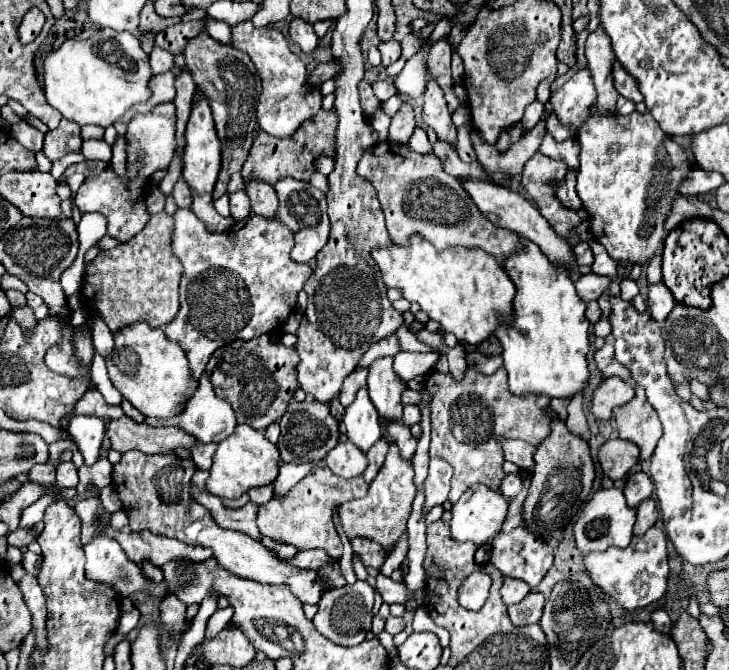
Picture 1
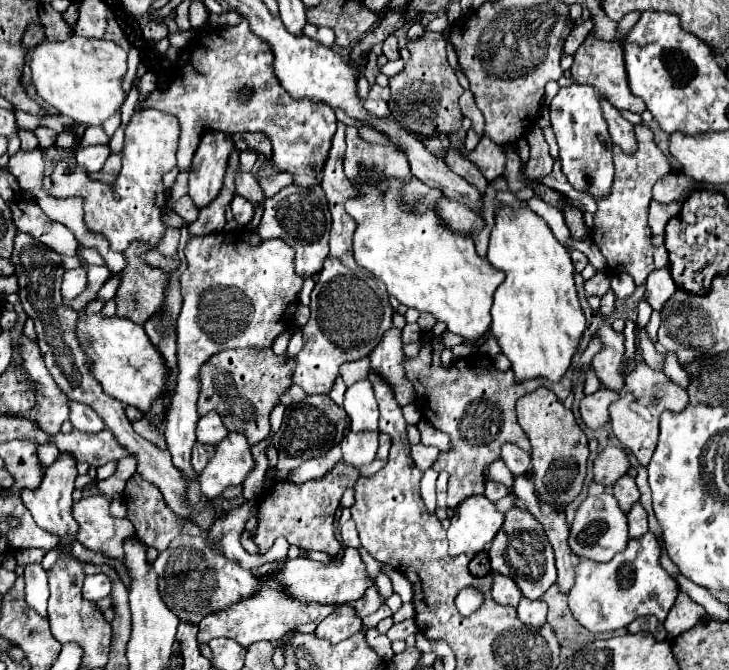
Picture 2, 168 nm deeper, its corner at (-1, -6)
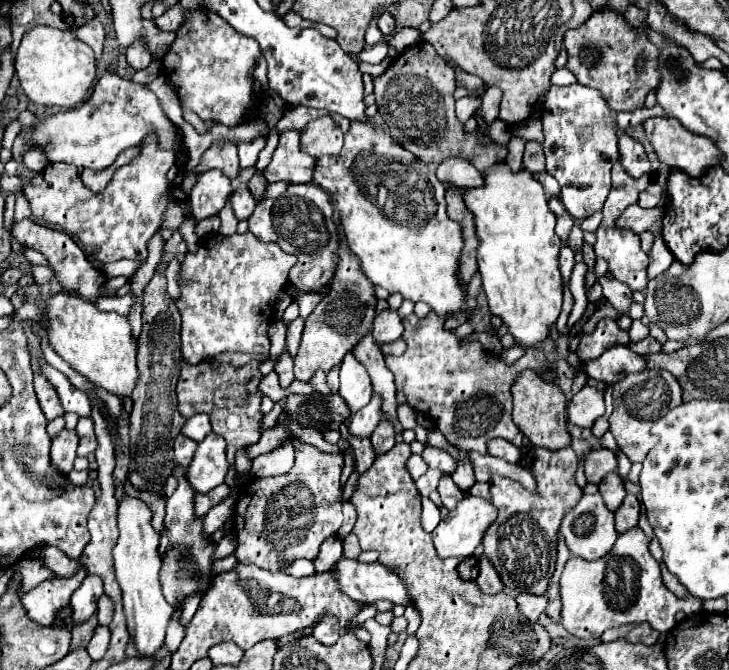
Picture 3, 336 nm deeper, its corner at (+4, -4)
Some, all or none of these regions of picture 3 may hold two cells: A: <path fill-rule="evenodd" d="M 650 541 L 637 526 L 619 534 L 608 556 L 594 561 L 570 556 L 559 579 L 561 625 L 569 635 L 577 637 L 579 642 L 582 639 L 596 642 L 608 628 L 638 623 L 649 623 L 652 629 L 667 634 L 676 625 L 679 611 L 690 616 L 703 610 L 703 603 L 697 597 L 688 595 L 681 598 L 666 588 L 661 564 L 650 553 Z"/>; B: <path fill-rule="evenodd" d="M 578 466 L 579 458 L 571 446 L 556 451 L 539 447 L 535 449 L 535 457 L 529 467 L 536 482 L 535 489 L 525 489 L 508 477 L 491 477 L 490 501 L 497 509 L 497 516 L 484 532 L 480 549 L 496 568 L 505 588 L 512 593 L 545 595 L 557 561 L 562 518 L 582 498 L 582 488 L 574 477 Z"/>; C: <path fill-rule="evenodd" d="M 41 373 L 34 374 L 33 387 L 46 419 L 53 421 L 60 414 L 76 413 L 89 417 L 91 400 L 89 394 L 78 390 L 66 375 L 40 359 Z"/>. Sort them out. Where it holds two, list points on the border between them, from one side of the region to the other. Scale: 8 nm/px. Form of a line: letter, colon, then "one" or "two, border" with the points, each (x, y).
A: one
B: one
C: two, border (40, 373), (47, 378), (57, 393), (57, 397), (65, 412)

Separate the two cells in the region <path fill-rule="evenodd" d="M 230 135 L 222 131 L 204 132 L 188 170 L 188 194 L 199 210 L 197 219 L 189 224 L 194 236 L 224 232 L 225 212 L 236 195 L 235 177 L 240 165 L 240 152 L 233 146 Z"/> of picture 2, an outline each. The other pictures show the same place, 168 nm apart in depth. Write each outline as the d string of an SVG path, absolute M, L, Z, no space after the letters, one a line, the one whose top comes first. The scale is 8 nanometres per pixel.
M222 131L204 132L188 170L188 194L197 208L217 198L223 186L233 141Z
M232 146L228 159L228 167L224 176L223 186L214 199L206 207L198 208L199 213L194 223L189 224L189 234L194 236L224 232L226 223L225 212L236 195L235 177L240 165L240 152Z

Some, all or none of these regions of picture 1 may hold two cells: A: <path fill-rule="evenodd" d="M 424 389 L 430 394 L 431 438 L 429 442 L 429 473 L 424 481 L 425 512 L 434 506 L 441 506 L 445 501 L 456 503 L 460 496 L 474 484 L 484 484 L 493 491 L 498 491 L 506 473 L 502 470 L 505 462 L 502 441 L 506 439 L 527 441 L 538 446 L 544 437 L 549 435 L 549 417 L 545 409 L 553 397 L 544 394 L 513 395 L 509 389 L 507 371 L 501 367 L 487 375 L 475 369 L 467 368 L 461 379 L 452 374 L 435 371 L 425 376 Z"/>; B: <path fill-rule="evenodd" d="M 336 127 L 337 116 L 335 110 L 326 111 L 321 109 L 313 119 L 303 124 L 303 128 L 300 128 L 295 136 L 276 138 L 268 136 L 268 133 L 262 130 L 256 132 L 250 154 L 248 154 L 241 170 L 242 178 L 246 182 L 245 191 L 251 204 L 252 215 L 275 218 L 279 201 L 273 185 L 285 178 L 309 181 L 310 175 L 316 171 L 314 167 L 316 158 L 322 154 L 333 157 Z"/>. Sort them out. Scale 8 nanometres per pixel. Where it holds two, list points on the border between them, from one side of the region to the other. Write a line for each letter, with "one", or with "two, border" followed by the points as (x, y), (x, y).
A: two, border (432, 459), (435, 457), (442, 458), (452, 468), (448, 491), (449, 499)
B: two, border (246, 183), (251, 179), (259, 179), (268, 182), (272, 186)

